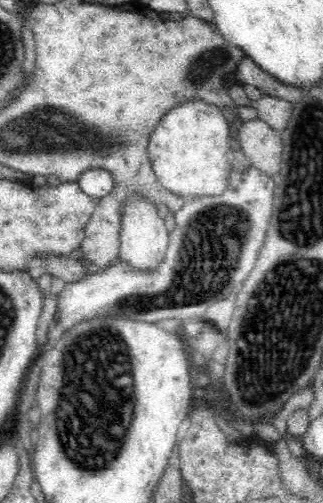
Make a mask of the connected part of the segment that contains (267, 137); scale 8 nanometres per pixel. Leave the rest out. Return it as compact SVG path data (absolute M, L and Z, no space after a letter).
M257 118L243 123L238 130L237 139L250 165L275 178L281 169L283 155L280 134L269 127L267 122Z

